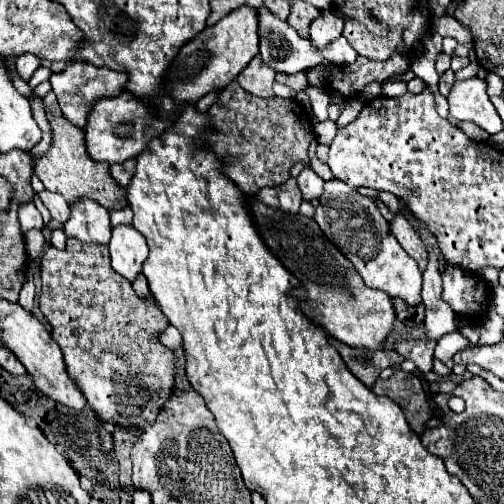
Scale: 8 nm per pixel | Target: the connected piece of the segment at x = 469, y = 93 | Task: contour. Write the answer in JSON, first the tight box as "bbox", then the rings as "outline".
{"bbox":[447,77,501,135],"outline":[[[479,77],[455,81],[447,95],[449,115],[457,121],[471,121],[489,135],[495,135],[501,131],[501,119],[489,101],[485,87],[485,81]]]}

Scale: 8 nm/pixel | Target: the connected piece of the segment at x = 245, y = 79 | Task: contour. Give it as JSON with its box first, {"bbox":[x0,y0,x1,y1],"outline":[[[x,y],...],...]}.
{"bbox":[237,55,275,99],"outline":[[[255,55],[251,59],[251,63],[245,67],[245,71],[241,71],[237,75],[237,83],[249,91],[251,95],[257,95],[257,97],[263,97],[263,99],[269,99],[273,97],[273,77],[275,77],[275,71],[263,63],[259,59],[259,55]]]}

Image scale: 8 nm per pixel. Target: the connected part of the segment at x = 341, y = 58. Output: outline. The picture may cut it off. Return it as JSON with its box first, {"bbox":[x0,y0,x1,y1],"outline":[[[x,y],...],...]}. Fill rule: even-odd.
{"bbox":[335,35,357,65],"outline":[[[341,35],[335,39],[335,65],[351,65],[357,59],[357,51]]]}

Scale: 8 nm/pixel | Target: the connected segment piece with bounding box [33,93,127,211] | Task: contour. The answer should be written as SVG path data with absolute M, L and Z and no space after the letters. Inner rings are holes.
M47 93L43 97L43 107L45 107L47 119L51 121L53 145L39 161L35 161L33 167L35 167L35 175L43 181L45 189L53 193L61 193L67 203L75 203L79 199L91 199L111 211L123 209L127 205L127 189L115 183L115 179L109 175L109 165L105 161L93 161L87 155L85 133L79 127L69 125L67 119L63 119L53 93Z

